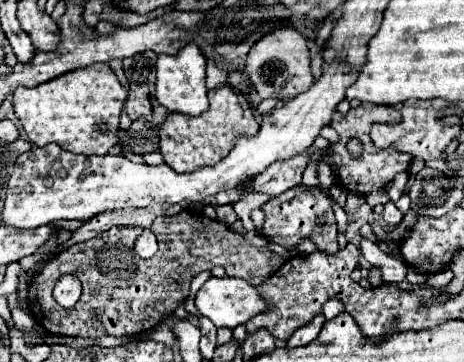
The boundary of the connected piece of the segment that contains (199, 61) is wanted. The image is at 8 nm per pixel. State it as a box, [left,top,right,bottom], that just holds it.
[156,43,208,115]

